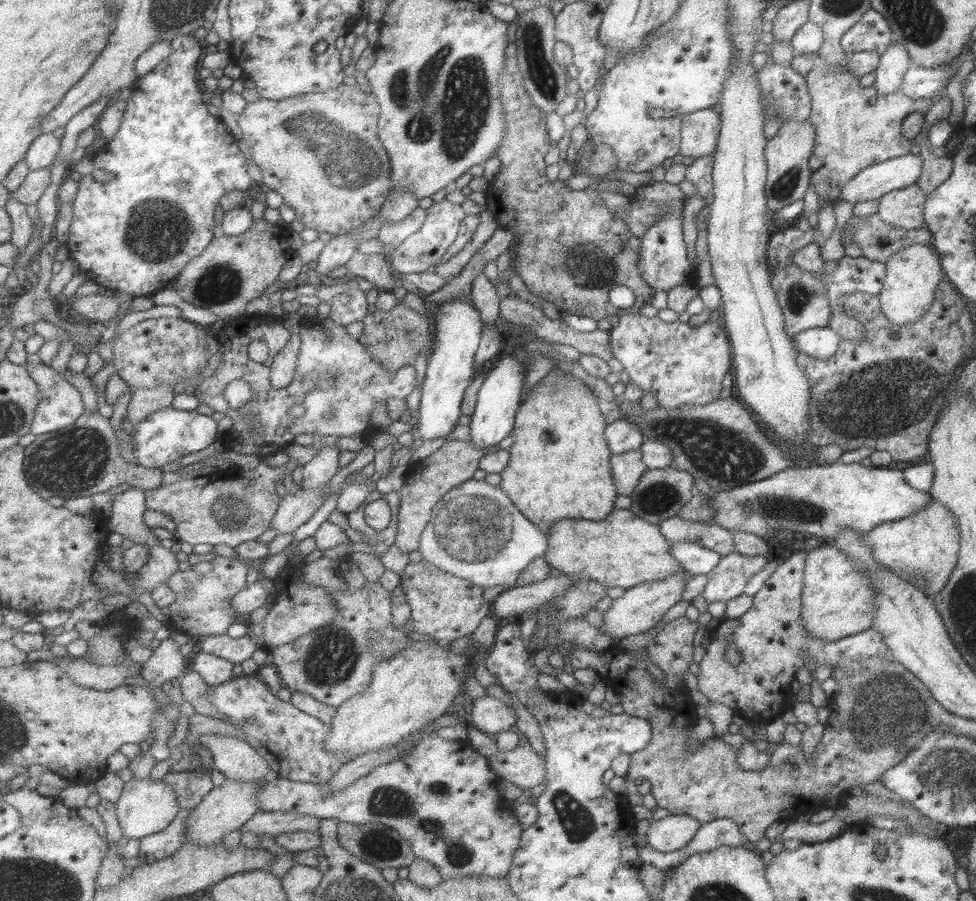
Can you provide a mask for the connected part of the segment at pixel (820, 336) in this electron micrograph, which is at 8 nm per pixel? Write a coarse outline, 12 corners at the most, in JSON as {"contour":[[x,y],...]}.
{"contour":[[828,326],[793,336],[799,354],[825,360],[840,336]]}

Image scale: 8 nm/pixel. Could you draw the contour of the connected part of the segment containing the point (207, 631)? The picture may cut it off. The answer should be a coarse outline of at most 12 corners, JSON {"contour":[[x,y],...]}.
{"contour":[[191,553],[191,566],[168,578],[178,599],[170,624],[193,638],[225,635],[243,614],[232,600],[251,565]]}

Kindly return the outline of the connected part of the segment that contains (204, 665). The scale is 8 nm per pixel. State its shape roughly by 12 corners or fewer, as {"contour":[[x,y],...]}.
{"contour":[[201,650],[191,670],[210,686],[234,678],[234,662]]}

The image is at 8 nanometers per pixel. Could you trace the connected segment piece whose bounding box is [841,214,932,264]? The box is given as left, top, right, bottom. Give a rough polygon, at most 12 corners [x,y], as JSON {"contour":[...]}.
{"contour":[[874,214],[841,233],[863,257],[884,262],[910,244],[931,245],[927,227],[898,229]]}

